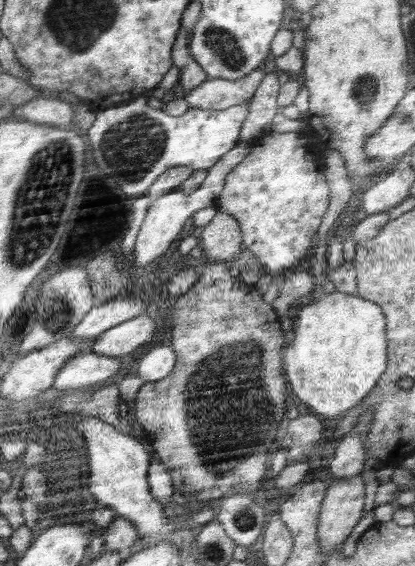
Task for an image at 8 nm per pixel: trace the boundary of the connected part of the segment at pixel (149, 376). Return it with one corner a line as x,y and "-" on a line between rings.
159,345
159,347
153,347
139,361
137,373
141,379
144,379
144,383
158,382
165,379
174,370
175,365
177,365
177,352
174,348

